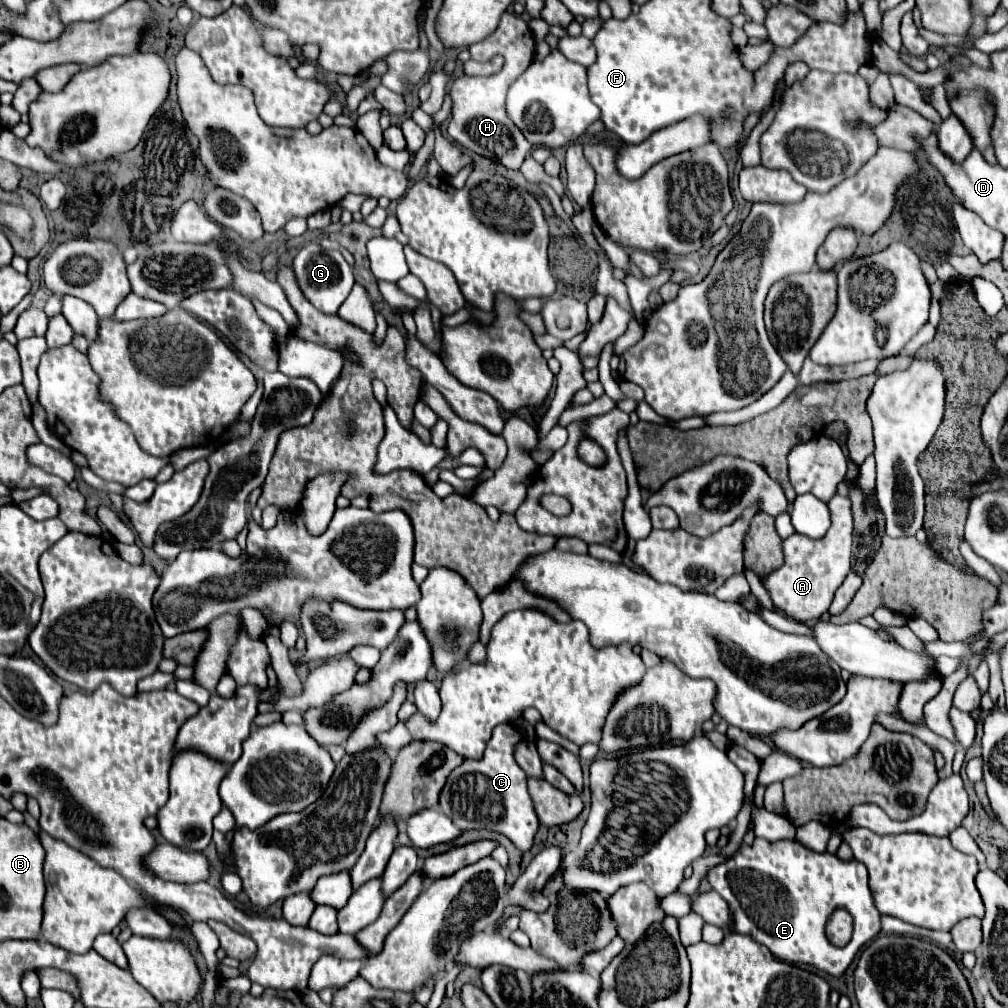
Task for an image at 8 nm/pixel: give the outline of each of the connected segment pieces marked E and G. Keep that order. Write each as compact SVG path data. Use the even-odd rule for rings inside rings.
M755 839L751 847L741 845L739 853L735 853L729 861L713 867L707 879L711 887L729 903L729 909L733 913L731 931L753 937L757 943L765 945L777 959L797 967L811 967L811 970L808 970L814 973L824 972L841 977L851 965L861 945L877 937L881 931L881 913L877 913L873 895L867 885L865 865L861 865L857 859L843 861L829 851L811 851L797 841L769 843L765 839ZM835 907L845 907L853 915L853 937L845 947L835 947L825 937L825 923Z
M309 243L299 251L299 257L293 259L293 269L299 281L299 287L303 295L323 313L337 313L341 303L347 299L355 279L353 279L353 267L345 261L345 257L337 249L325 251L317 243Z

